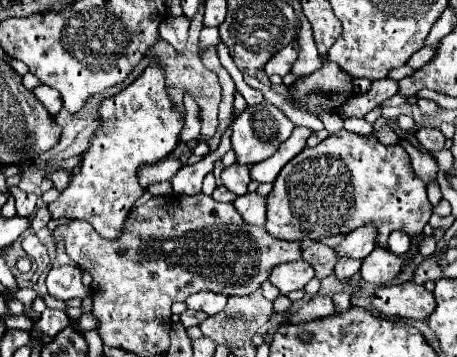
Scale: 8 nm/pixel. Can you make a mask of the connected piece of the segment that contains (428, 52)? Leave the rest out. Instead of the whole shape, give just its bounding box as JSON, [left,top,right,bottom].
[407,45,437,69]

